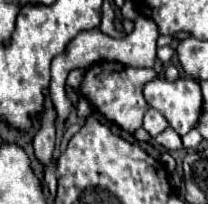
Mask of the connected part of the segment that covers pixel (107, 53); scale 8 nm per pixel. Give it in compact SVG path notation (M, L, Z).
M139 16L135 20L135 30L123 38L109 38L105 34L101 34L97 28L95 30L85 30L85 32L79 32L67 46L67 50L57 56L51 64L51 86L49 86L49 94L51 94L51 100L53 100L53 106L57 110L57 116L59 118L67 118L71 108L73 108L73 102L71 98L67 96L67 88L65 88L65 78L69 74L69 70L73 68L89 68L91 64L99 62L99 60L111 60L111 62L121 62L125 66L133 66L133 68L153 68L155 64L155 52L157 52L157 38L159 38L159 30L157 30L157 24L145 16Z

